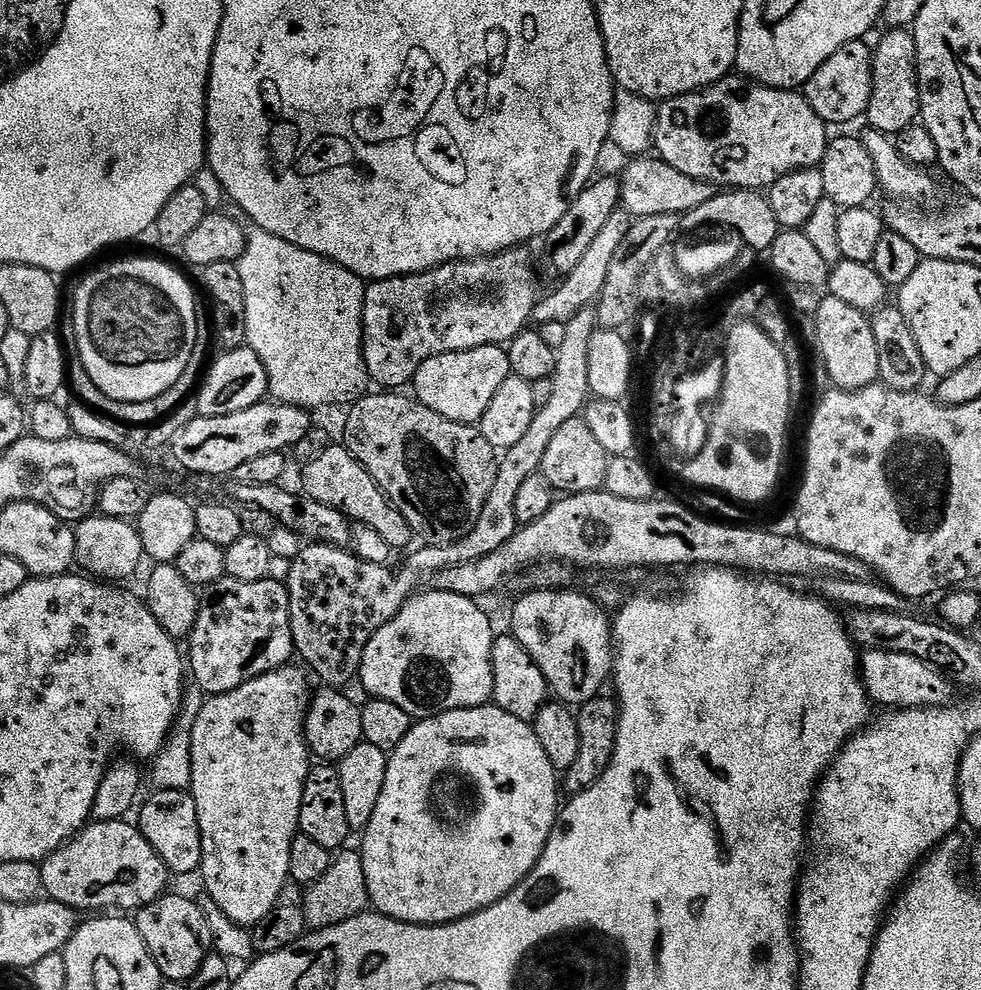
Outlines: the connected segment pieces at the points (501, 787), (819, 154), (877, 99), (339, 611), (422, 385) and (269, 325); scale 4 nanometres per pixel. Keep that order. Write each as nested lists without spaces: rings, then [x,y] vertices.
[[[495,706],[455,708],[449,712],[434,714],[429,720],[416,720],[406,738],[402,738],[402,742],[398,742],[398,746],[388,756],[386,782],[382,786],[382,794],[378,794],[378,806],[374,806],[374,814],[370,814],[370,822],[364,827],[364,845],[359,845],[358,848],[364,860],[371,907],[379,915],[400,920],[403,924],[435,926],[464,920],[467,916],[494,906],[499,900],[506,898],[506,894],[514,891],[540,861],[558,815],[556,788],[558,792],[558,770],[550,762],[550,758],[546,758],[546,750],[542,750],[542,742],[538,742],[536,729],[529,721],[514,714],[506,714],[506,710]]]
[[[747,78],[732,79],[659,105],[654,137],[659,159],[690,178],[740,188],[736,190],[767,190],[786,174],[824,163],[829,125],[799,91],[770,88]]]
[[[896,26],[880,40],[880,45],[875,45],[872,54],[872,93],[868,103],[866,120],[873,128],[885,134],[895,134],[910,126],[914,120],[906,112],[920,107],[920,84],[916,81],[916,37],[911,31]]]
[[[312,542],[307,546],[309,548],[304,548],[297,554],[286,577],[292,643],[298,656],[305,660],[303,663],[309,669],[312,667],[328,683],[325,685],[329,689],[340,690],[345,687],[343,684],[357,679],[364,651],[372,635],[382,626],[386,626],[386,622],[393,620],[400,607],[413,595],[416,572],[424,578],[439,570],[439,549],[434,546],[425,547],[425,552],[413,562],[413,569],[404,568],[401,572],[391,572],[384,564],[371,564],[352,552],[343,552],[343,547],[333,546],[331,543]]]
[[[491,344],[426,358],[426,362],[418,366],[411,387],[416,388],[415,399],[434,410],[434,414],[442,414],[442,418],[450,418],[459,424],[476,426],[482,414],[486,414],[486,406],[490,406],[494,394],[498,394],[498,386],[502,386],[510,375],[512,367],[507,351],[501,345]]]
[[[249,223],[246,228],[246,239],[244,241],[244,252],[240,255],[238,261],[240,277],[242,278],[242,294],[246,302],[246,337],[247,347],[258,354],[262,366],[266,370],[268,379],[268,389],[271,397],[279,403],[286,404],[290,408],[299,408],[301,410],[316,410],[320,403],[330,400],[338,400],[342,405],[355,401],[357,398],[365,395],[370,388],[370,377],[368,367],[364,361],[364,290],[365,281],[359,276],[355,276],[350,270],[333,260],[328,260],[324,256],[314,254],[310,250],[302,250],[266,230],[262,230],[256,224]]]

